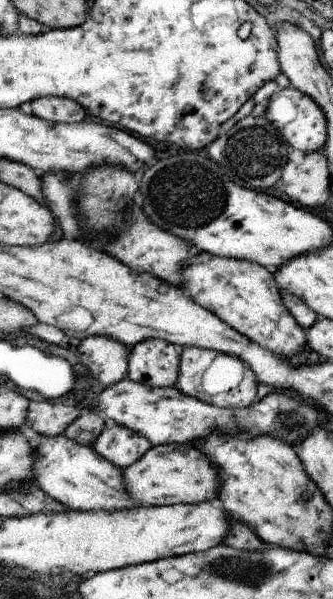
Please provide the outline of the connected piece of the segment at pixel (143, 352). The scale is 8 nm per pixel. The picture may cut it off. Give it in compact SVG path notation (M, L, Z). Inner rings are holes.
M142 340L130 348L128 379L151 388L169 388L177 383L180 363L181 355L172 342Z

